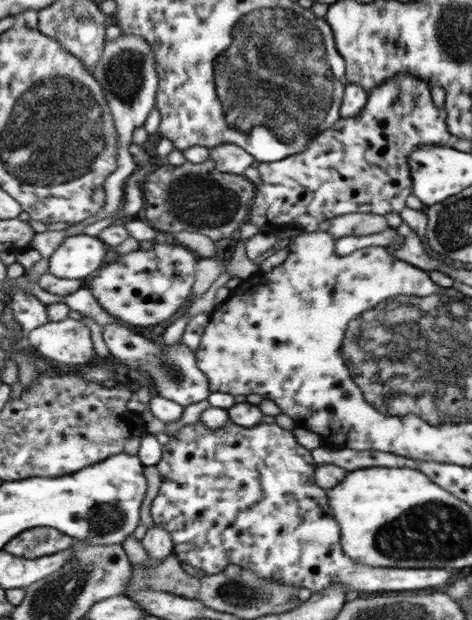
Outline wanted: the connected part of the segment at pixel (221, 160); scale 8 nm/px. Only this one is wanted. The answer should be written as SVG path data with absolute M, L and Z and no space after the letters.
M232 143L211 149L211 155L217 163L218 170L230 174L244 175L252 164L258 161L249 150Z

